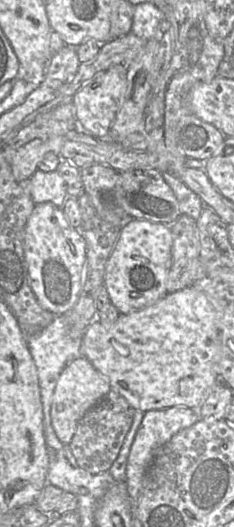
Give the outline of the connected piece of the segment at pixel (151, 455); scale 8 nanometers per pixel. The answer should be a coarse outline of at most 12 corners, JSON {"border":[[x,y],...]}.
{"border":[[200,407],[144,413],[127,459],[128,495],[139,498],[159,450],[200,419]]}

